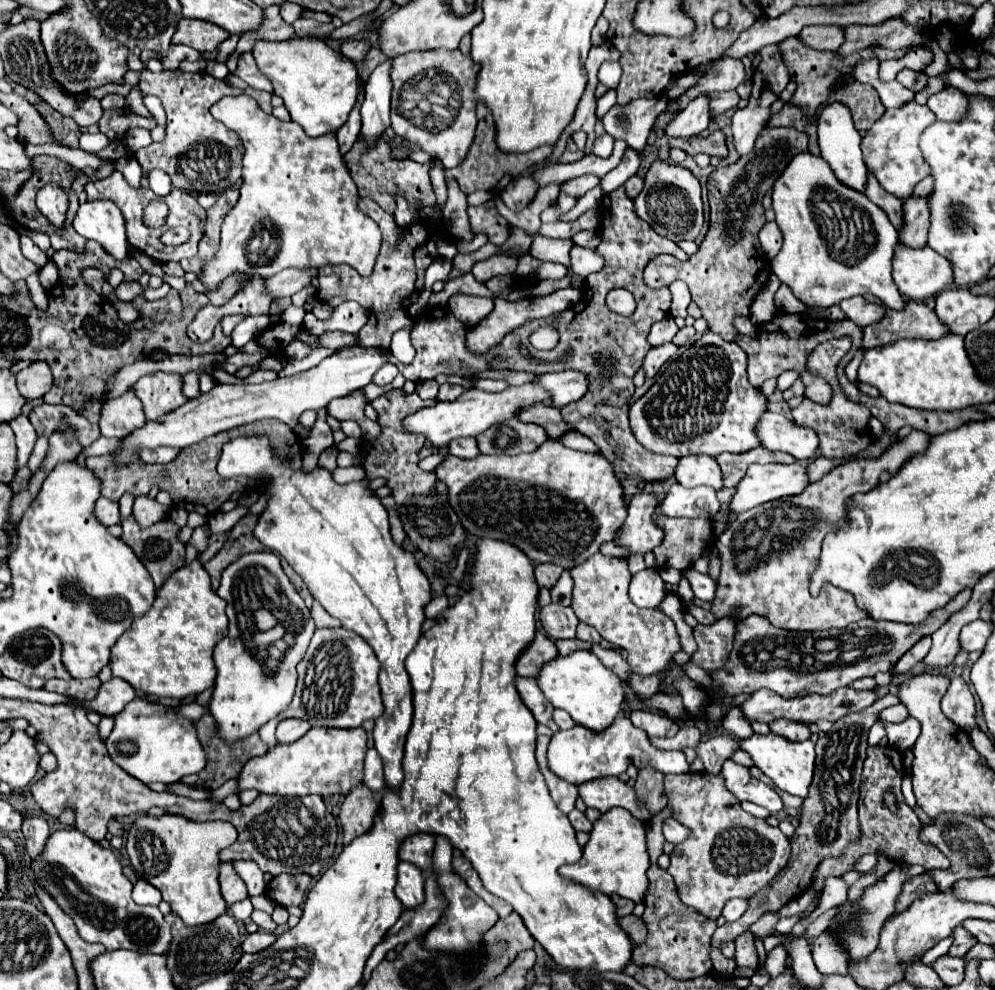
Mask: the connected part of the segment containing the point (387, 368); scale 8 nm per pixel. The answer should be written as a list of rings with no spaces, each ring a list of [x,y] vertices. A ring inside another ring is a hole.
[[[384,363],[376,373],[374,373],[374,383],[376,385],[388,385],[394,381],[394,377],[398,375],[398,367],[392,365],[392,363]]]

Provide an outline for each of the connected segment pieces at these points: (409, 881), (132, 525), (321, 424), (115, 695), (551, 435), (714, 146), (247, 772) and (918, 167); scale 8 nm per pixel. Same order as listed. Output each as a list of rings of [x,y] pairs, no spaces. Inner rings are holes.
[[[404,861],[398,865],[396,897],[406,909],[414,909],[424,903],[424,875],[420,873],[420,869]]]
[[[130,515],[130,517],[126,519],[126,525],[122,525],[122,529],[124,529],[122,541],[124,541],[126,545],[130,545],[132,551],[136,553],[136,557],[144,563],[144,567],[146,567],[148,573],[152,575],[152,581],[154,581],[156,587],[160,587],[176,569],[180,569],[180,567],[184,565],[184,559],[186,559],[184,551],[186,551],[186,547],[184,547],[184,543],[178,541],[178,531],[180,531],[180,527],[178,527],[170,517],[160,519],[156,525],[150,525],[150,527],[144,529],[144,527],[140,527],[140,525],[136,523],[136,519]]]
[[[326,409],[318,413],[318,421],[312,427],[310,435],[304,439],[304,451],[302,451],[302,469],[312,471],[318,465],[318,457],[324,449],[334,445],[332,441],[332,429],[328,427],[326,419]]]
[[[112,677],[108,683],[100,685],[100,691],[92,701],[82,703],[82,709],[90,709],[102,717],[116,717],[134,697],[136,693],[132,685]]]
[[[534,405],[532,409],[524,409],[524,413],[520,413],[518,419],[522,423],[536,423],[544,427],[548,439],[560,439],[568,431],[572,431],[572,427],[562,419],[560,409],[552,405]]]
[[[714,131],[710,137],[700,139],[670,139],[670,147],[680,147],[686,153],[694,155],[694,153],[706,153],[706,155],[716,155],[720,159],[728,157],[728,149],[726,149],[726,135],[722,131]]]
[[[312,727],[304,737],[294,743],[278,743],[270,753],[250,759],[240,777],[240,789],[256,789],[260,793],[282,795],[282,797],[306,797],[306,795],[348,795],[350,789],[362,783],[364,777],[364,753],[366,753],[366,731],[356,729],[334,729],[334,727]]]
[[[910,101],[898,109],[886,109],[884,115],[868,129],[866,137],[862,139],[862,153],[868,171],[878,179],[884,191],[896,195],[902,201],[912,197],[916,183],[920,183],[930,173],[930,167],[926,165],[918,141],[924,129],[934,121],[936,117],[926,105]]]

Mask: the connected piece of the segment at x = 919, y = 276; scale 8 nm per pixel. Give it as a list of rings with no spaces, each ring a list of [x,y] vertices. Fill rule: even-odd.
[[[896,245],[892,259],[892,277],[900,293],[914,301],[934,297],[954,281],[948,259],[940,257],[928,245],[920,249]]]

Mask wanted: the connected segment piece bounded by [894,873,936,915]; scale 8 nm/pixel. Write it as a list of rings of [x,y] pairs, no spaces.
[[[926,873],[916,875],[916,877],[910,877],[910,879],[904,883],[904,887],[902,887],[902,891],[900,891],[898,899],[896,899],[896,911],[894,911],[894,915],[898,915],[898,913],[902,913],[904,909],[908,909],[908,907],[912,905],[912,901],[916,901],[918,897],[922,897],[924,891],[928,893],[928,891],[932,891],[932,889],[936,889],[936,885],[934,885],[932,877],[928,877]]]

